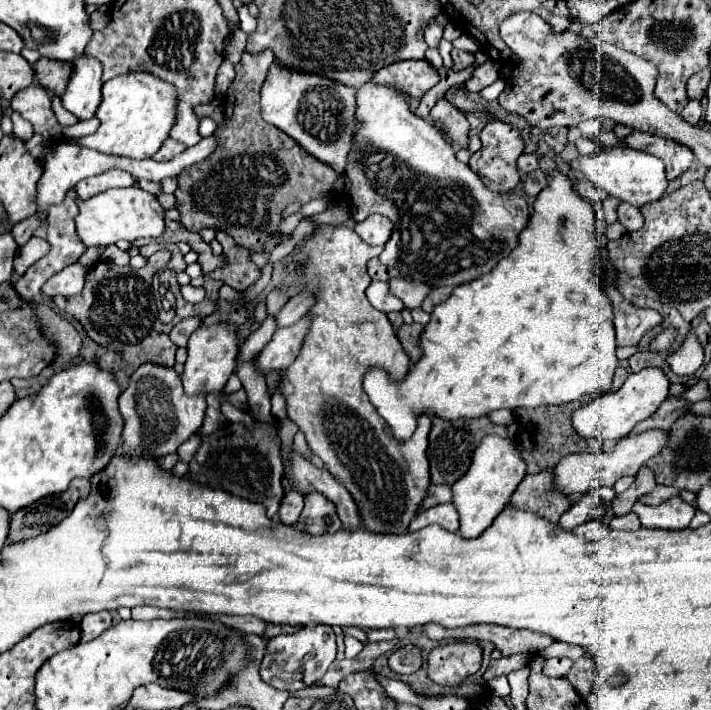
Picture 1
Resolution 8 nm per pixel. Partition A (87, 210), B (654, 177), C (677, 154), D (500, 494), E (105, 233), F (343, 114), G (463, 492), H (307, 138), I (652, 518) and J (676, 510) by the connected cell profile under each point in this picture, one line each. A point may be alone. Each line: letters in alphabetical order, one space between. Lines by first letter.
A E
B
C
D G
F H
I J

